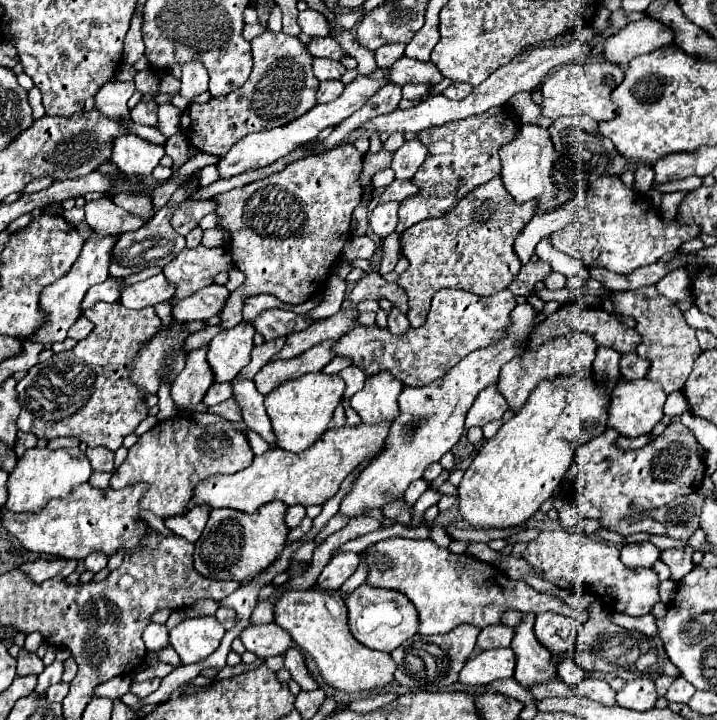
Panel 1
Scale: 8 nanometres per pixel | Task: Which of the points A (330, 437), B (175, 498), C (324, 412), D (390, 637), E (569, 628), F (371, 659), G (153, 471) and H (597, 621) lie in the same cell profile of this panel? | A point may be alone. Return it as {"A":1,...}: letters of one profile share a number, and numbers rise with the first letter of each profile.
{"A":1,"B":2,"C":3,"D":4,"E":5,"F":6,"G":2,"H":7}

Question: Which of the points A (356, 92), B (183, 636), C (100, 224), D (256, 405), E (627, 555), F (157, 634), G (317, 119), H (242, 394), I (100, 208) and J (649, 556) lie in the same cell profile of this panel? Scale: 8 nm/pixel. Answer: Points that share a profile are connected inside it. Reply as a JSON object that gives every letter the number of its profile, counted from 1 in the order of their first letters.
{"A":1,"B":2,"C":3,"D":4,"E":5,"F":6,"G":1,"H":4,"I":3,"J":5}

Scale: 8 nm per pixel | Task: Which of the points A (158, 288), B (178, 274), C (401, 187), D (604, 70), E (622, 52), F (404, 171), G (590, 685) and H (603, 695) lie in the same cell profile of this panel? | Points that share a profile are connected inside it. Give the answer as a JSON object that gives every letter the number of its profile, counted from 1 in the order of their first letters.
{"A":1,"B":2,"C":3,"D":4,"E":5,"F":6,"G":7,"H":7}

